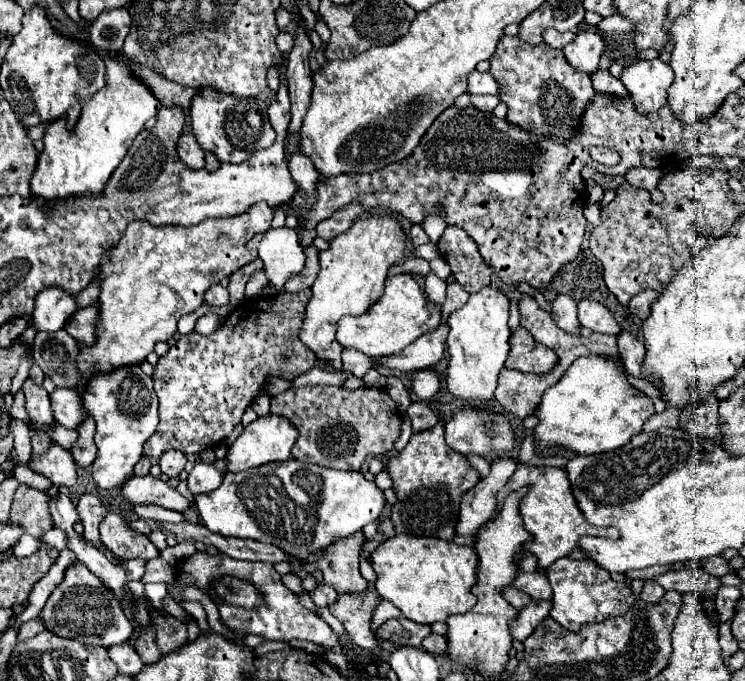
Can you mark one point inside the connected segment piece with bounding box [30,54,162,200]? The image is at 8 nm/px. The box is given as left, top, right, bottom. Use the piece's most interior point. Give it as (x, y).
(80, 162)

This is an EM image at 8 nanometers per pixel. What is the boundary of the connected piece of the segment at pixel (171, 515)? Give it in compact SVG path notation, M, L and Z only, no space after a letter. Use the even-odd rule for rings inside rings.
M154 504L132 506L132 516L144 518L144 520L158 520L158 522L182 522L184 520L184 514L174 512L174 510L166 510L162 506L154 506Z

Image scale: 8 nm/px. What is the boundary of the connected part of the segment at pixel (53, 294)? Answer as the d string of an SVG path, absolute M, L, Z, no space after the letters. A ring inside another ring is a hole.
M46 288L36 296L32 326L36 332L56 332L64 328L66 320L76 312L74 296L62 288Z

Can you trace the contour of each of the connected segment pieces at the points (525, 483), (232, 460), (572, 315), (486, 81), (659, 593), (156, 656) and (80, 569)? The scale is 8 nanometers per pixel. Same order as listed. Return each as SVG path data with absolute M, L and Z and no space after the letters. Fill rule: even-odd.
M518 466L518 470L512 474L508 484L498 492L498 508L496 514L502 508L504 498L518 490L518 488L530 488L526 496L520 500L520 516L524 520L524 528L532 534L532 540L524 544L524 550L534 554L538 558L538 568L546 570L556 558L562 558L570 554L574 548L578 548L578 540L584 534L590 536L606 536L604 528L596 528L588 524L582 516L582 512L576 508L576 500L570 490L568 476L564 468L554 466Z
M266 416L266 418L258 418L252 424L248 424L242 434L228 446L228 454L226 454L226 472L240 472L240 470L248 470L248 468L256 468L268 462L282 462L290 458L290 450L296 442L296 428L282 416Z
M558 294L556 300L552 302L552 310L550 310L552 318L556 320L556 324L566 330L566 332L574 332L578 334L580 322L578 322L578 308L576 308L576 300L568 294Z
M478 70L468 74L468 94L498 94L498 82L490 74Z
M648 580L648 582L644 584L644 590L642 590L642 594L640 594L640 600L656 604L656 602L662 600L662 596L664 596L664 588L660 588L656 582L650 582L650 580Z
M154 612L152 624L136 640L136 652L140 654L144 664L154 664L156 660L160 660L160 656L182 648L184 642L188 642L186 624L166 612Z
M80 562L66 570L64 582L50 594L44 610L40 612L40 620L48 630L56 632L58 636L104 648L124 644L134 630L132 622L124 616L124 610L112 596L112 592L104 588L104 584L96 576L92 576L92 572Z

